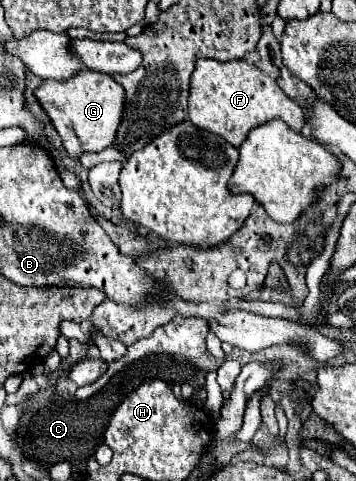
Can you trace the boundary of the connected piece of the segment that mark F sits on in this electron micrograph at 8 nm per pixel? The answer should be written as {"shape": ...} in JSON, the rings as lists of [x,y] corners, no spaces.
{"shape":[[[199,58],[191,74],[191,94],[189,94],[189,120],[213,134],[223,136],[233,146],[239,146],[251,128],[265,124],[267,120],[279,118],[289,124],[291,130],[299,132],[305,124],[303,110],[293,102],[267,74],[247,60],[219,62],[213,58]]]}

